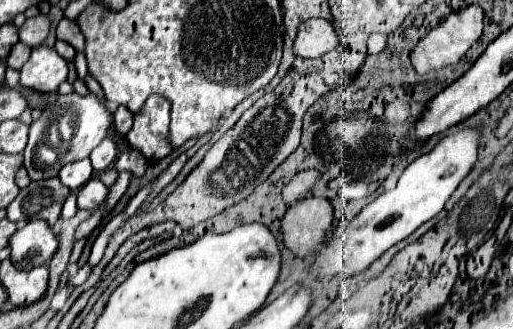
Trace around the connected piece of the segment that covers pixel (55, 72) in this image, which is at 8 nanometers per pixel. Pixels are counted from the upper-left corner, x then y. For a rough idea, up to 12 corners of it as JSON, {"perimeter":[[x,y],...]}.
{"perimeter":[[39,45],[21,67],[23,87],[55,93],[67,61]]}

